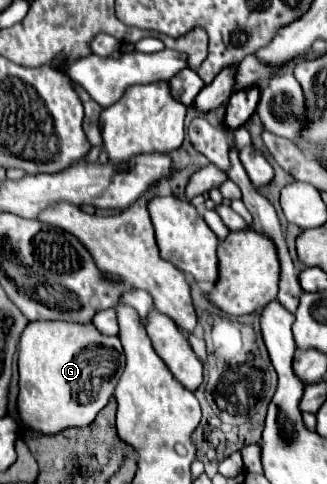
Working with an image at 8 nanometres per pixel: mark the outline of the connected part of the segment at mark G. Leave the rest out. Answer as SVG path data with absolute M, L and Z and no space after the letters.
M29 322L19 342L17 410L25 430L53 436L65 428L85 426L109 402L125 368L117 336L103 336L93 324Z

